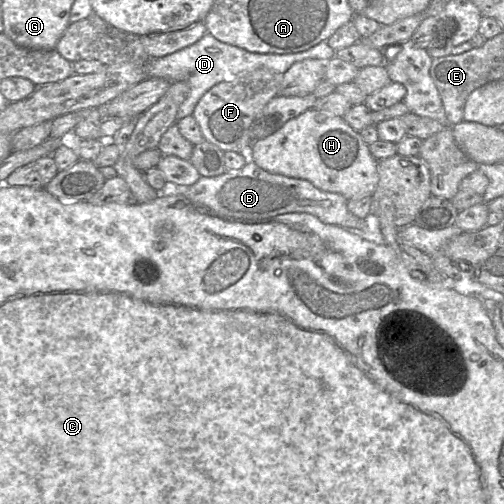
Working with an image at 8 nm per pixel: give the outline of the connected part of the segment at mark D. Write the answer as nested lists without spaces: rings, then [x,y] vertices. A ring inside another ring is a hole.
[[[210,33],[205,35],[194,44],[161,58],[153,58],[143,67],[148,78],[162,78],[171,84],[175,82],[186,82],[190,87],[187,98],[180,105],[177,119],[182,119],[193,114],[195,106],[201,97],[213,86],[221,82],[230,82],[246,74],[247,72],[268,68],[274,72],[284,74],[294,63],[306,59],[320,59],[329,61],[335,56],[335,52],[326,41],[298,53],[291,54],[262,54],[249,52],[245,49],[233,46],[217,40]]]

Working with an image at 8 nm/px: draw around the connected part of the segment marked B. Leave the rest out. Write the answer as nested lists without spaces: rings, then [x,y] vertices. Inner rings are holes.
[[[247,157],[247,163],[241,169],[229,170],[215,177],[201,176],[195,184],[189,186],[186,197],[198,205],[209,208],[219,216],[234,220],[263,220],[287,213],[308,213],[325,224],[336,225],[346,230],[364,228],[364,219],[356,217],[348,210],[348,200],[343,195],[321,190],[308,180],[270,173],[258,167],[251,157]]]

